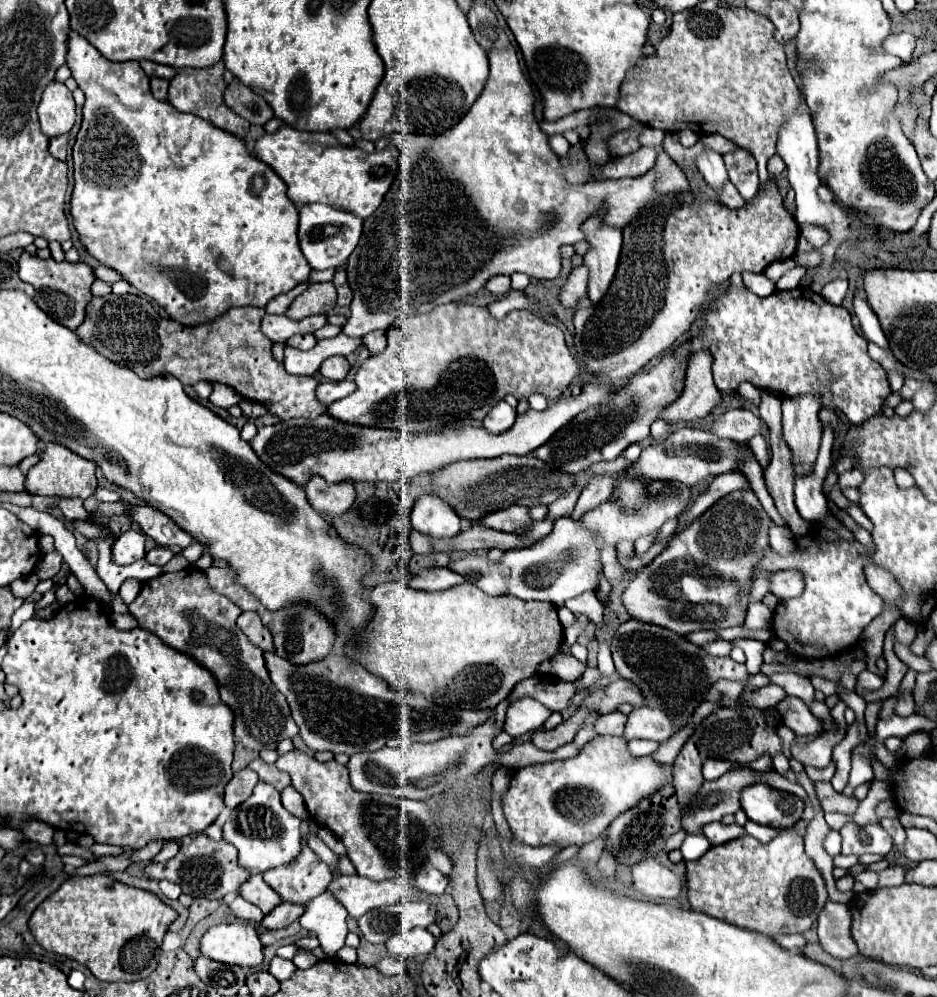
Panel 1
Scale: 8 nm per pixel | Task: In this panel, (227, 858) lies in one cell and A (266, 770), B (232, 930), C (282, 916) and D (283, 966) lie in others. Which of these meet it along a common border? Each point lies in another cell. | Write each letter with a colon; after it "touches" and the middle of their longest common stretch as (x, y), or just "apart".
A: apart
B: apart
C: apart
D: apart

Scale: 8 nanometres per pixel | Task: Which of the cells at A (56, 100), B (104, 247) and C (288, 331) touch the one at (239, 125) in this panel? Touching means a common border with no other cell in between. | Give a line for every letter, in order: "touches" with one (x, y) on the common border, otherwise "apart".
A: apart
B: touches (204, 119)
C: apart

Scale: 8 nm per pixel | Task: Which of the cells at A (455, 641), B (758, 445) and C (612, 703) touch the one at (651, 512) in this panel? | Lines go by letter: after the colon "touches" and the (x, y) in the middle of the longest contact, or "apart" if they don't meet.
A: touches (510, 595)
B: apart
C: apart

